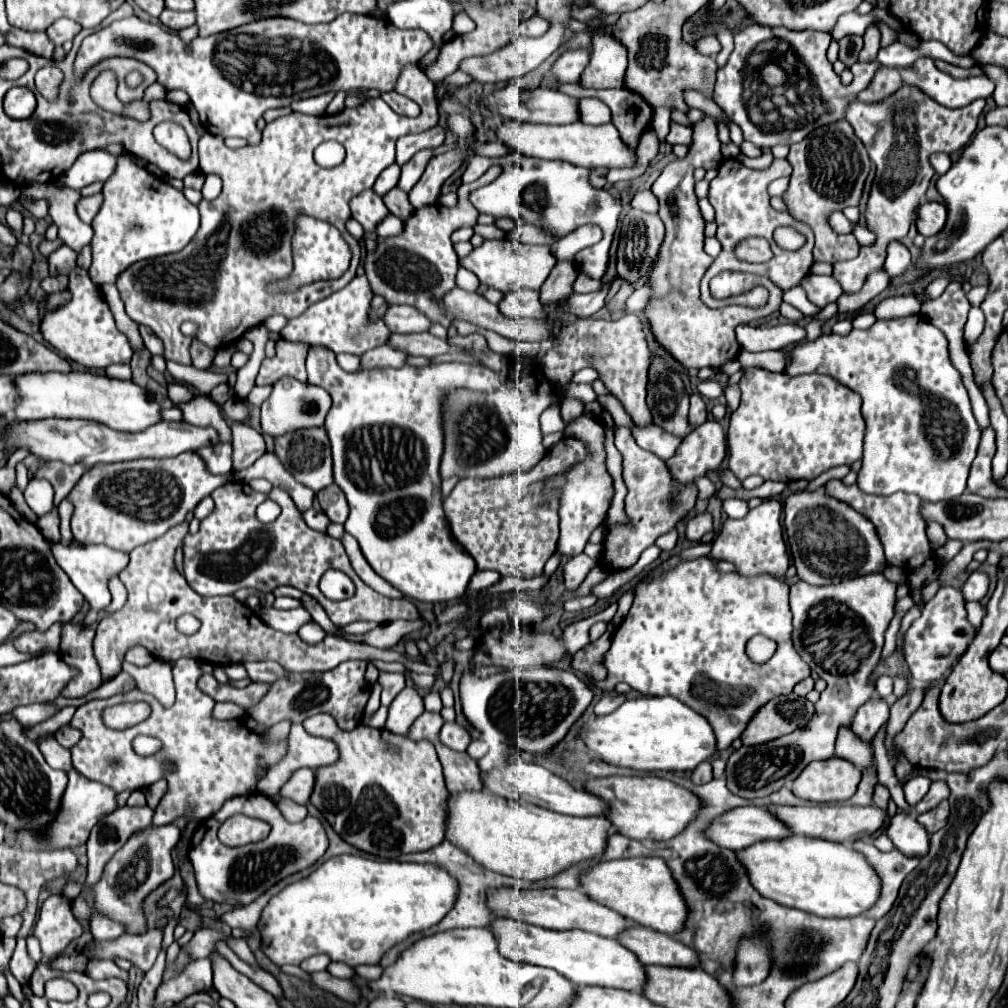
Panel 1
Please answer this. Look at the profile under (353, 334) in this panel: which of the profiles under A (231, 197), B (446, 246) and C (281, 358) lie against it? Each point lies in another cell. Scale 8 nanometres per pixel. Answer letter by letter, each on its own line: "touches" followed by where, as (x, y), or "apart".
A: touches (320, 299)
B: touches (370, 287)
C: touches (295, 341)

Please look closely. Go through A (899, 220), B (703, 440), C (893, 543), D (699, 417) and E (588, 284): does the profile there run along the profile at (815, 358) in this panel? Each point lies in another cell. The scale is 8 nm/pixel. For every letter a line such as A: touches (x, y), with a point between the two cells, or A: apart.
A: apart
B: apart
C: touches (889, 495)
D: apart
E: apart

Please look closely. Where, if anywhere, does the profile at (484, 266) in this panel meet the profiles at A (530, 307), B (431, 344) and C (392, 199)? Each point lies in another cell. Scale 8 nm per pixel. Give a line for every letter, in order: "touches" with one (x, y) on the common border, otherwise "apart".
A: touches (521, 289)
B: apart
C: apart

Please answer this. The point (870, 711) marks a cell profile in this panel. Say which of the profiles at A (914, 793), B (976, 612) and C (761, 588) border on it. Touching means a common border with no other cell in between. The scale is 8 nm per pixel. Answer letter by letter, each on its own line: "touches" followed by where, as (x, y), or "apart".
A: apart
B: apart
C: apart

